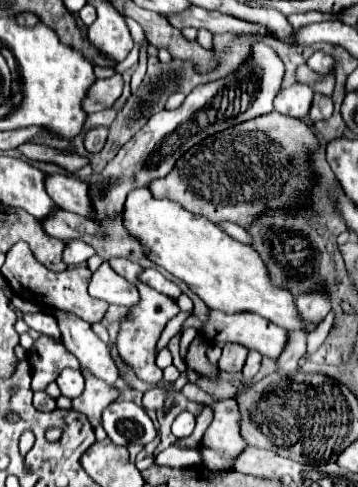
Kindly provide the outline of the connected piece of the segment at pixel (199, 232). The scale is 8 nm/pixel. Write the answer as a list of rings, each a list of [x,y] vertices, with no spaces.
[[[144,187],[144,189],[134,189],[128,195],[128,199],[124,203],[124,227],[126,227],[128,235],[134,237],[142,245],[144,253],[148,253],[148,259],[154,265],[166,269],[170,275],[184,281],[190,287],[190,291],[196,293],[208,307],[226,311],[226,313],[234,313],[234,311],[258,313],[260,317],[264,317],[284,329],[300,329],[300,327],[314,329],[314,327],[310,327],[310,323],[302,325],[302,321],[298,319],[298,313],[294,307],[294,297],[290,295],[290,291],[286,291],[282,287],[272,287],[272,283],[266,275],[266,265],[262,263],[262,259],[258,259],[258,253],[250,245],[234,241],[212,221],[208,221],[200,215],[194,215],[190,211],[184,211],[184,207],[174,201],[154,199],[152,193]]]

